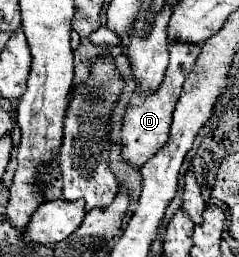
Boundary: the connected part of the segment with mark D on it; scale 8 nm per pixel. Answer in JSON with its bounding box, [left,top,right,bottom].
[122,42,200,168]

